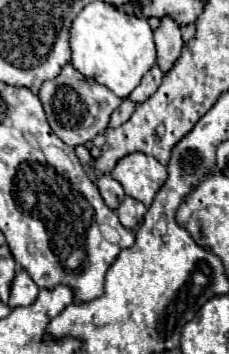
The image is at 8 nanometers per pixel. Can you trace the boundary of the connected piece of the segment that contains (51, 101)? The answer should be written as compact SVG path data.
M65 65L55 79L49 79L41 85L39 99L53 133L69 147L85 145L99 133L105 133L111 113L121 105L121 99L113 91L109 91L105 85L99 85L97 81L81 77L81 73L77 73L71 65Z

